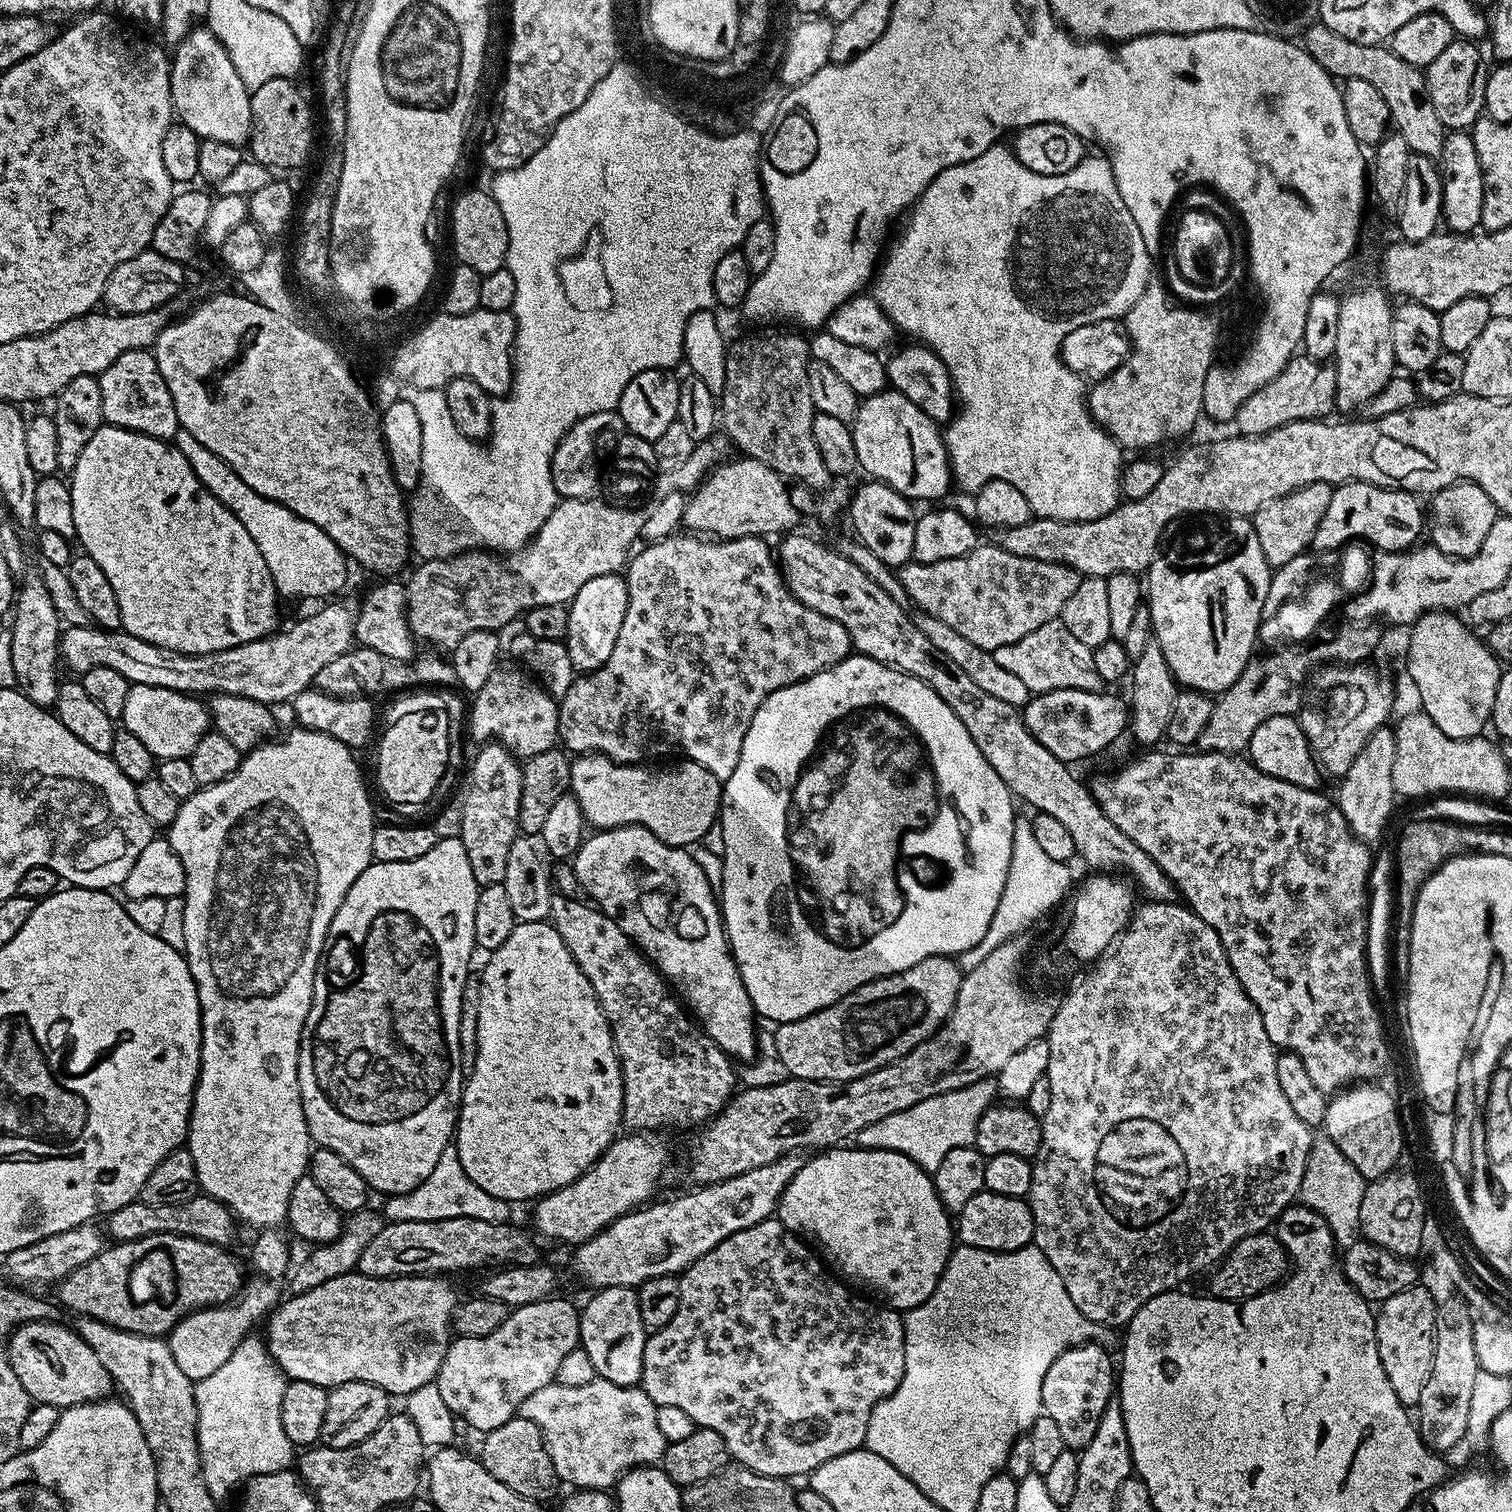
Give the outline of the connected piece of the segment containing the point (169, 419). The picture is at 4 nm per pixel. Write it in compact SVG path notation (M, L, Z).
M151 351L127 352L122 354L98 377L102 390L102 414L105 425L114 428L125 428L131 432L141 432L143 436L153 436L156 440L171 441L180 428L178 414L174 410L174 398L170 398L170 390L158 370L158 362Z

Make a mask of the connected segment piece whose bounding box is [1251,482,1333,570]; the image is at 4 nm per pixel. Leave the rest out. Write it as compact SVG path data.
M1322 482L1302 486L1262 506L1255 516L1251 517L1254 530L1258 534L1258 546L1262 546L1262 554L1269 568L1273 570L1281 568L1283 564L1290 562L1290 558L1305 555L1318 528L1318 522L1322 522L1322 514L1326 514L1326 506L1330 506L1332 489L1333 485Z

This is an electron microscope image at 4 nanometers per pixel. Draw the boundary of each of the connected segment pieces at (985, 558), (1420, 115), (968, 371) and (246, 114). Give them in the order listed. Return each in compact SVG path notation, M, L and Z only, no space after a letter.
M980 542L973 552L962 558L946 558L942 562L929 564L909 562L899 569L900 584L905 594L920 607L923 615L946 622L946 626L958 630L958 634L974 642L974 646L993 652L998 650L998 646L1010 646L1010 642L1018 642L1016 636L1008 636L1008 551L1004 546L999 548L996 544Z
M1313 22L1302 34L1302 46L1312 55L1314 62L1318 62L1318 66L1322 66L1322 70L1329 72L1333 78L1362 78L1362 82L1370 82L1370 86L1377 88L1378 94L1386 98L1386 106L1392 115L1391 123L1395 131L1406 138L1410 150L1421 156L1439 157L1446 129L1442 122L1438 122L1438 114L1430 102L1430 90L1426 90L1426 78L1421 69L1410 66L1410 62L1402 62L1391 47L1350 42L1319 22Z
M997 142L990 146L990 150L978 154L978 158L970 158L970 162L942 170L942 174L938 174L938 178L926 186L920 199L912 205L904 233L900 240L891 241L870 288L878 306L882 306L893 324L903 333L910 332L917 341L931 348L950 374L959 404L956 415L943 429L942 435L955 483L961 484L968 494L975 494L982 486L986 486L986 482L1001 480L1018 486L1024 497L1033 502L1052 500L1050 505L1035 505L1037 517L1095 518L1105 516L1122 500L1114 498L1112 501L1112 448L1117 443L1088 413L1085 381L1074 375L1060 359L1060 343L1066 334L1070 334L1070 330L1078 330L1078 326L1086 326L1086 322L1114 320L1130 311L1134 302L1138 302L1146 290L1150 279L1148 271L1152 268L1148 261L1151 259L1146 250L1146 242L1142 242L1142 234L1138 234L1138 226L1134 226L1134 218L1130 218L1130 210L1126 210L1126 202L1122 202L1122 194L1118 194L1112 163L1103 155L1096 155L1085 155L1084 161L1066 174L1047 176L1026 170L1026 166L1016 160L1016 153L1007 143Z
M207 26L193 27L190 35L175 45L170 67L172 106L179 123L190 126L201 140L247 145L252 134L250 89L238 78L238 70L234 70L234 62L230 62L230 54L219 38Z

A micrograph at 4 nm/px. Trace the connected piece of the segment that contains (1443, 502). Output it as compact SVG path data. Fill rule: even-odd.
M1461 482L1431 493L1432 505L1426 508L1426 528L1432 531L1431 547L1453 558L1478 554L1490 526L1498 515L1496 503L1482 486Z

